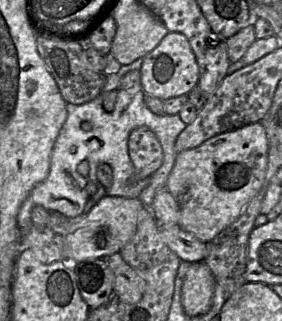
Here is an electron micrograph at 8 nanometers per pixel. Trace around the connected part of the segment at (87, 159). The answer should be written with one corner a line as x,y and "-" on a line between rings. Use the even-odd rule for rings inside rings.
143,57
138,58
130,64
121,65
116,73
107,75
101,92
93,100
80,105
66,103
67,118
53,147
49,173
32,189
20,206
18,212
20,237
32,227
31,211
35,205
40,205
47,211
58,211
69,219
73,219
90,210
105,196
139,198
144,206
150,208
157,192
166,188
168,176
175,163
176,140
187,124
178,114
153,113
145,105
145,92
141,83
134,84
126,90
121,88
121,78
131,70
140,70
142,61
-
113,90
117,90
117,100
114,109
107,112
103,107
103,101
106,93
-
138,127
147,127
155,133
162,147
163,162
150,178
133,182
135,168
128,152
128,138
131,131
-
100,163
108,163
112,168
113,179
107,188
97,181
96,170
-
88,182
95,182
98,186
96,193
92,196
89,196
86,191

